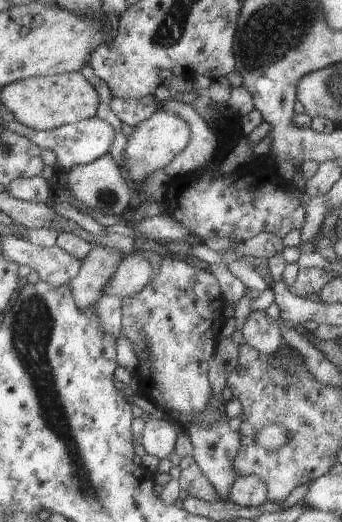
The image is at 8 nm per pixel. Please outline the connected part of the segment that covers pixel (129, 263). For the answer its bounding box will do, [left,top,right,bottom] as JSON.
[103,251,153,299]

